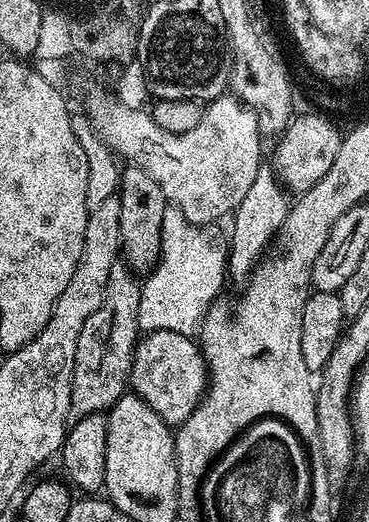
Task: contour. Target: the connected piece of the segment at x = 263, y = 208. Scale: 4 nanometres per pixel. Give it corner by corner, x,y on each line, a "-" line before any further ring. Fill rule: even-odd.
262,165
256,173
256,179
249,186
248,193
232,212
234,228
228,231
228,275
238,285
249,280
250,272
258,266
267,254
266,246
275,242
278,230
284,225
292,206
291,196
285,187
278,182
277,175
269,166

